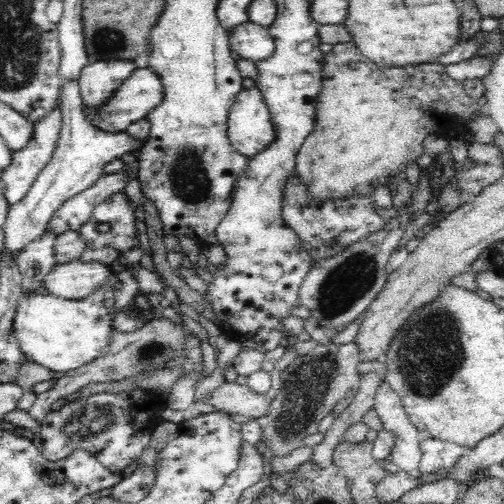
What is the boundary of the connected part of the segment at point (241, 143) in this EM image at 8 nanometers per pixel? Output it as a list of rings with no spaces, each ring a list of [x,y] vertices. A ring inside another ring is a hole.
[[[258,87],[242,89],[231,104],[227,135],[234,150],[248,159],[275,137],[270,110]]]

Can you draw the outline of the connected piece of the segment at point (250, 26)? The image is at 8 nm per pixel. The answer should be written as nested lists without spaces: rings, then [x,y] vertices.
[[[252,22],[240,24],[229,32],[230,47],[236,58],[264,60],[270,58],[276,50],[274,36],[266,27]]]

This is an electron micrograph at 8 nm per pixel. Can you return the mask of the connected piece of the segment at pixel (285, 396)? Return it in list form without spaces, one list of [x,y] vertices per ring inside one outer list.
[[[356,341],[348,344],[320,345],[305,355],[297,355],[280,372],[280,388],[263,419],[263,437],[270,457],[286,457],[292,450],[305,446],[305,436],[318,433],[318,423],[332,412],[332,407],[345,398],[348,391],[359,389],[358,363],[362,351]]]

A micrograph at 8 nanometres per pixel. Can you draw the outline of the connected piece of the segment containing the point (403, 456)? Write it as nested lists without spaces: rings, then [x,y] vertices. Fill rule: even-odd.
[[[386,382],[380,384],[374,395],[374,406],[383,429],[395,434],[395,443],[390,454],[394,464],[404,470],[416,483],[424,484],[427,476],[419,470],[421,462],[420,441],[424,436],[407,417],[402,399]]]

